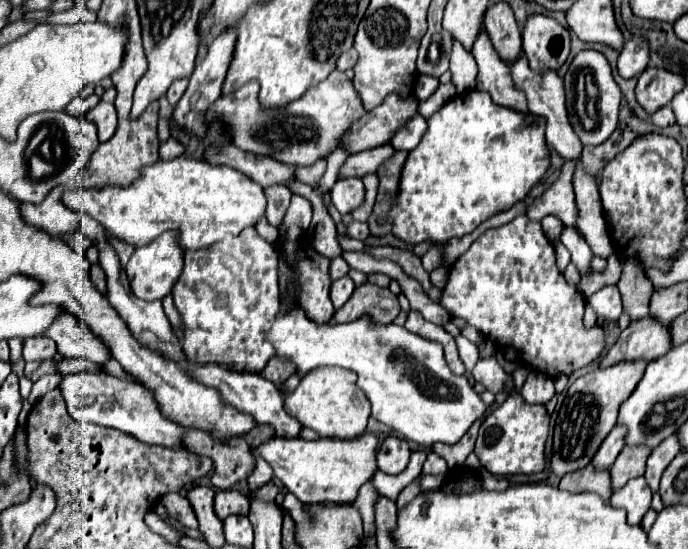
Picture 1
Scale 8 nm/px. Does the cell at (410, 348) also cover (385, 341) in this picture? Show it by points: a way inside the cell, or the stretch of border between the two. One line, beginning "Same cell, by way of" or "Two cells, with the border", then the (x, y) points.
Same cell, by way of (396, 337)

